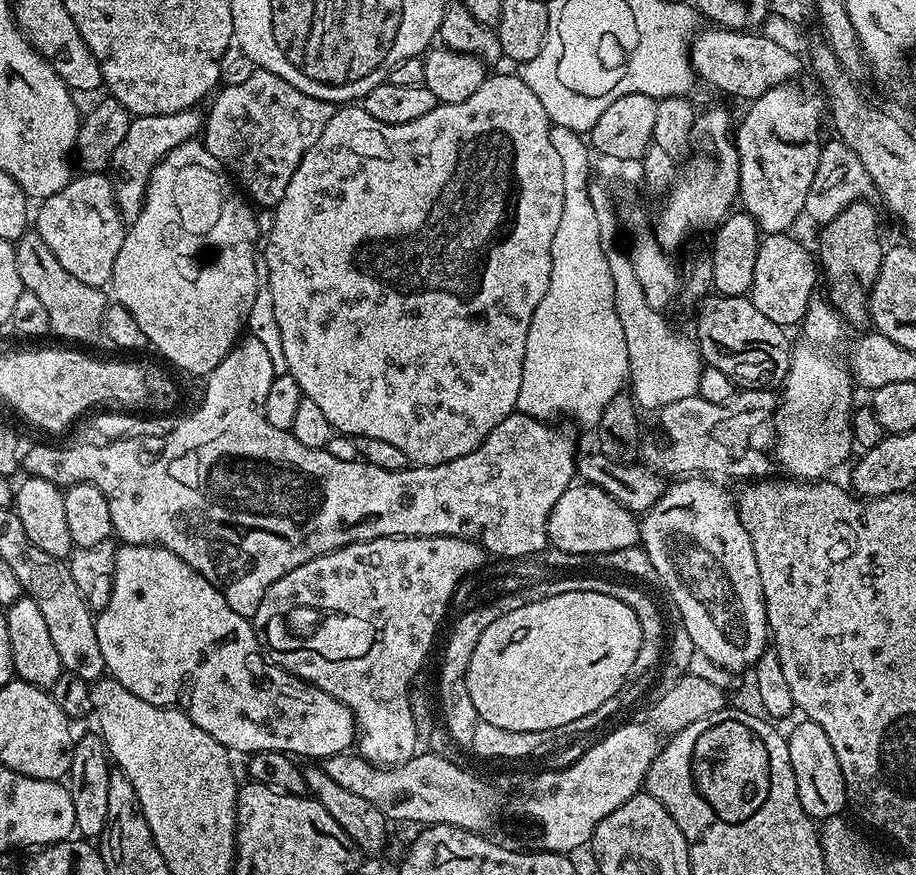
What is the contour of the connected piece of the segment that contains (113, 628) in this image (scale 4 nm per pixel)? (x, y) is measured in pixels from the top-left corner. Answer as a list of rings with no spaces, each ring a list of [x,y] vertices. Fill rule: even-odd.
[[[121,543],[117,547],[110,602],[95,617],[95,621],[98,646],[104,655],[104,666],[111,679],[122,682],[122,686],[126,686],[126,690],[130,690],[130,694],[138,694],[138,698],[142,698],[142,702],[150,702],[150,706],[176,708],[180,712],[186,713],[190,722],[194,722],[194,726],[206,730],[206,734],[210,734],[210,738],[214,738],[222,747],[227,748],[229,753],[251,754],[270,750],[271,752],[287,752],[296,758],[309,756],[312,759],[309,761],[323,762],[329,756],[349,751],[357,739],[356,718],[347,706],[335,700],[330,694],[326,694],[326,690],[308,684],[299,676],[293,676],[291,672],[267,659],[262,651],[260,640],[256,637],[256,630],[252,626],[251,619],[230,610],[230,602],[226,602],[222,593],[210,582],[206,582],[206,578],[202,578],[202,574],[198,574],[198,570],[186,566],[186,562],[182,562],[182,558],[178,558],[178,554],[170,554],[170,550],[161,548],[159,544]]]

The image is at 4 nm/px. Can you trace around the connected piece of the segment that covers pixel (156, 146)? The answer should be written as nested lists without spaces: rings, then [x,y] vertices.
[[[187,108],[174,114],[150,114],[149,116],[133,116],[130,130],[126,130],[126,138],[122,138],[118,150],[114,150],[114,158],[110,165],[112,189],[116,195],[116,205],[125,225],[138,222],[138,214],[142,214],[146,186],[150,182],[150,174],[162,158],[170,154],[187,140],[199,137],[202,132],[202,116],[199,111]]]

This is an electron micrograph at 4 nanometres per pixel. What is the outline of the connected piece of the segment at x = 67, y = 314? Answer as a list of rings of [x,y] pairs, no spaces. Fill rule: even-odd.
[[[29,230],[20,235],[15,241],[16,261],[18,262],[18,278],[22,278],[25,292],[35,294],[46,309],[52,327],[51,335],[61,336],[61,341],[77,340],[77,345],[88,346],[91,340],[100,340],[104,326],[104,309],[106,299],[104,292],[94,286],[86,286],[86,282],[78,282],[70,270],[65,270],[62,262],[54,258],[50,246],[42,242],[42,238],[35,232]]]

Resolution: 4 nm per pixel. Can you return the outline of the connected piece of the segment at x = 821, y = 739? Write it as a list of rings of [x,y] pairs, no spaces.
[[[801,719],[800,724],[787,733],[786,739],[790,750],[790,766],[794,770],[794,782],[798,786],[798,802],[802,802],[802,810],[814,822],[823,822],[831,816],[839,816],[849,807],[848,787],[842,778],[842,766],[838,766],[838,758],[834,755],[834,746],[830,746],[830,738],[822,731],[822,726],[813,720]]]

